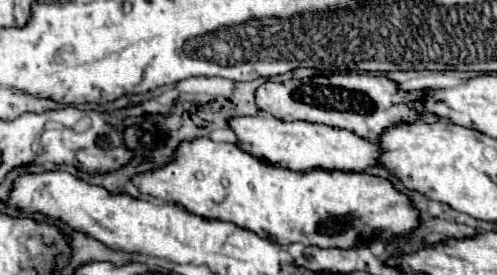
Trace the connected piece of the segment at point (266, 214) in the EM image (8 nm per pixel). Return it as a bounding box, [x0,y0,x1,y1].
[134,138,422,250]

